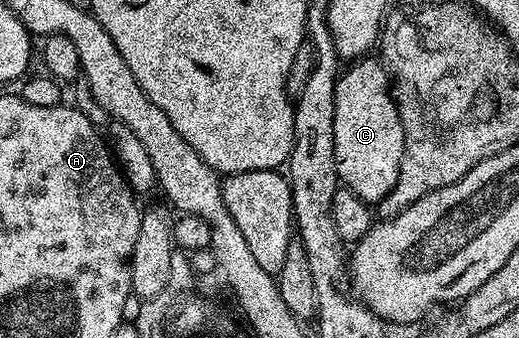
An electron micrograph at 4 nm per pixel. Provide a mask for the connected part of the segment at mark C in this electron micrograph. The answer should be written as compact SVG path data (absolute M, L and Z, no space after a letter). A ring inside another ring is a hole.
M366 56L346 65L340 71L335 88L335 168L338 183L355 192L355 196L364 202L380 202L399 180L403 146L404 128L391 93L391 77L385 63L376 57Z

